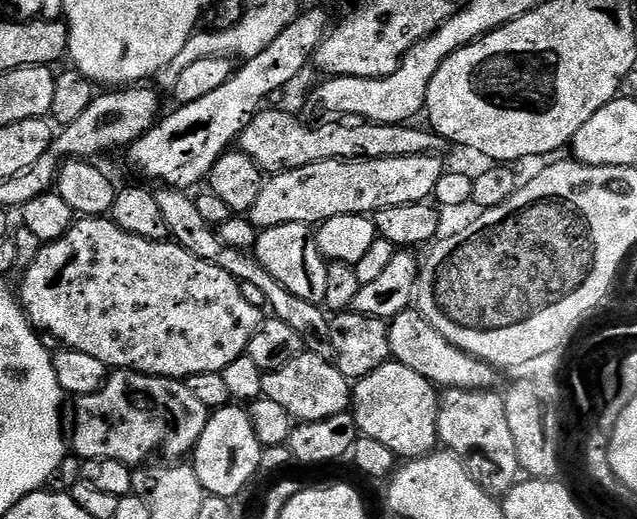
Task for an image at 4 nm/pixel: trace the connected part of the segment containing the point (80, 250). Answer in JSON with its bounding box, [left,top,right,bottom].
[17,217,265,381]

